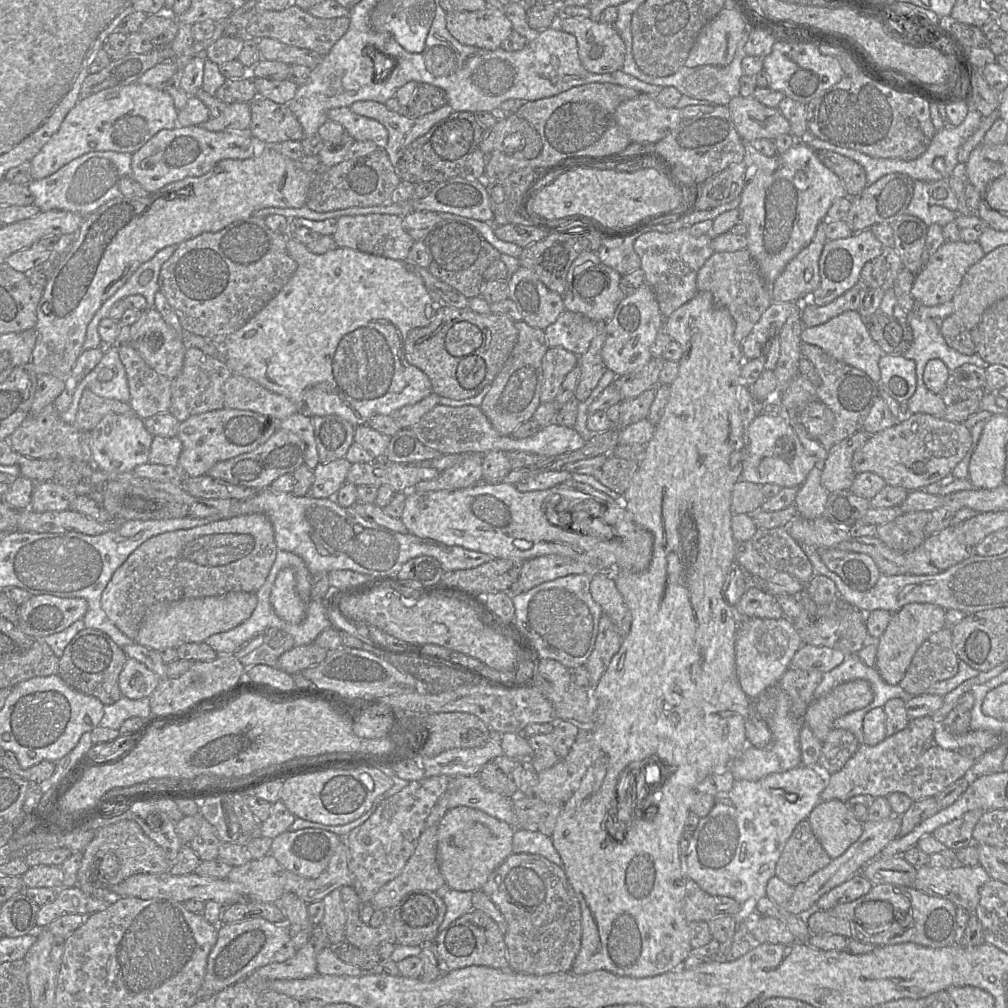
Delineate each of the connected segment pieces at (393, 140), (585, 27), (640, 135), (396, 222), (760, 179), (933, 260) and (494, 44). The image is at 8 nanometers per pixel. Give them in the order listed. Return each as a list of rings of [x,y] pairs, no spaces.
[[[358,101],[349,109],[357,115],[378,121],[386,128],[388,141],[384,150],[394,167],[414,140],[425,135],[435,124],[453,112],[452,108],[446,104],[422,117],[409,118],[392,112],[385,104],[375,101]]]
[[[557,14],[557,22],[552,27],[576,38],[578,56],[587,71],[606,74],[622,69],[626,47],[614,25],[592,17],[558,19]]]
[[[639,94],[621,103],[614,118],[631,143],[655,144],[675,129],[683,116],[682,109],[664,107],[654,97]]]
[[[387,214],[339,217],[337,229],[332,237],[337,247],[350,248],[398,261],[406,261],[408,259],[409,251],[415,242],[404,230],[402,217]]]
[[[743,140],[745,148],[745,155],[743,161],[748,167],[748,181],[740,195],[739,220],[738,223],[744,223],[747,227],[747,249],[750,252],[752,258],[755,260],[759,271],[767,285],[771,286],[773,282],[783,272],[786,265],[797,256],[805,247],[807,247],[813,240],[818,225],[824,220],[825,216],[831,205],[839,198],[849,197],[841,179],[830,169],[828,169],[818,158],[816,151],[813,150],[804,142],[795,142],[789,149],[784,153],[776,154],[771,157],[767,157],[758,152],[749,141]]]
[[[978,241],[944,242],[915,275],[911,289],[918,305],[937,306],[952,301],[968,269],[985,255]]]
[[[486,7],[477,11],[446,13],[446,27],[461,44],[495,50],[512,32],[503,9]]]

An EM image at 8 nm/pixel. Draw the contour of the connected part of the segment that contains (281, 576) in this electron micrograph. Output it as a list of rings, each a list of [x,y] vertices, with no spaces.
[[[283,568],[277,574],[270,602],[275,613],[286,622],[299,624],[304,620],[307,603],[298,594],[296,577],[291,568]]]

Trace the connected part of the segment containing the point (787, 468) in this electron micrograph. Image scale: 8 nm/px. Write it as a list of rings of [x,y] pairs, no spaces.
[[[758,413],[748,428],[748,445],[740,480],[754,484],[777,484],[780,487],[800,487],[816,463],[806,452],[793,427],[783,413]]]

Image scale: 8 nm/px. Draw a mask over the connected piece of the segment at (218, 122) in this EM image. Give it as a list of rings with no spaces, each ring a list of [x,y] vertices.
[[[236,102],[228,104],[224,113],[219,117],[210,117],[198,126],[213,132],[242,131],[250,128],[250,103]]]

